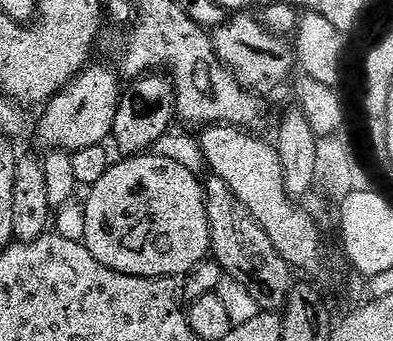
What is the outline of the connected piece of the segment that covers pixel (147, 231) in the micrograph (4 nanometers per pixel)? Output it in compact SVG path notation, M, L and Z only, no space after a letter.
M152 152L120 161L109 165L106 176L87 191L82 238L88 251L103 266L139 278L187 275L210 254L201 179Z

